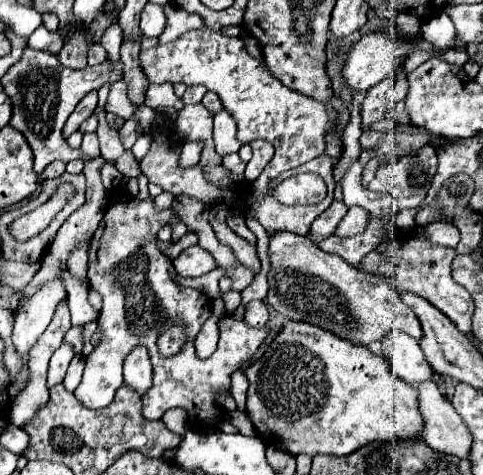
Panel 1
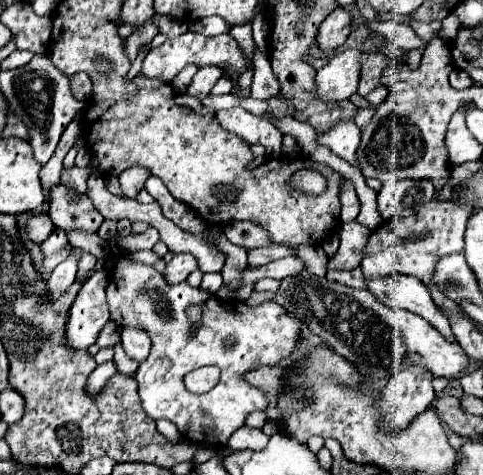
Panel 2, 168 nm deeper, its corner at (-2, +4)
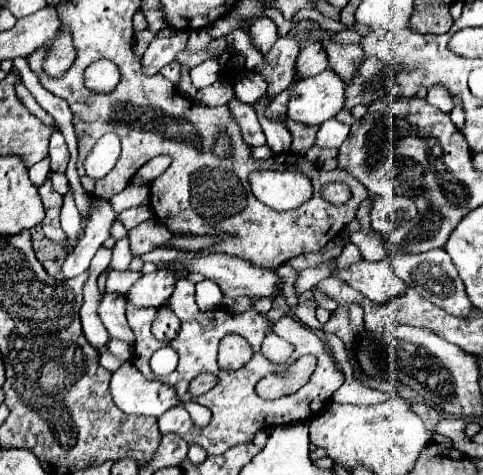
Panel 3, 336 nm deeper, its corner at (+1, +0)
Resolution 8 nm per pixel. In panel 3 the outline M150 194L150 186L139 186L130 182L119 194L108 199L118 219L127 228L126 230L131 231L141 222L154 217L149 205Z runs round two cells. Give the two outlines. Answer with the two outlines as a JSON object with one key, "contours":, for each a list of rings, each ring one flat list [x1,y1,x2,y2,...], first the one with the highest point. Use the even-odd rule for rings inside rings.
{"contours":[[[130,182,130,184,128,184,119,194,112,196,112,198,108,200,118,216,120,212,124,212,129,208,149,205,151,200,150,194,150,186,139,186]],[[150,205,136,206,135,208,129,208,124,212,120,212,117,216,120,222,124,224,126,230,131,231,132,228,149,220,154,217,153,210,151,210]]]}

